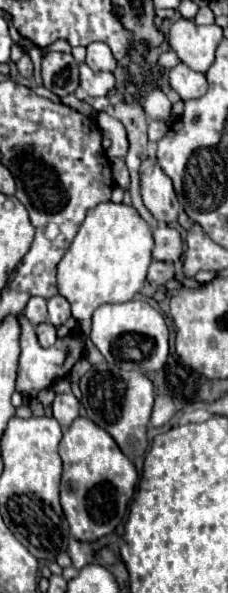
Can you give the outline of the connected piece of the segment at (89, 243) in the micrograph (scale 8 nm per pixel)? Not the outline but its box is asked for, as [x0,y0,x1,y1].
[57,200,151,334]

